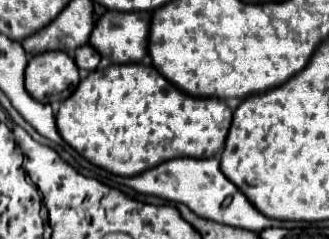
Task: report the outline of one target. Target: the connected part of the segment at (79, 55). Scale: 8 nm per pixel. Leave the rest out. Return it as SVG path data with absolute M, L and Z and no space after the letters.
M85 44L85 46L81 46L81 48L75 50L75 64L79 68L83 68L87 72L93 72L99 66L99 62L101 62L99 52L95 48L91 48L89 44Z

